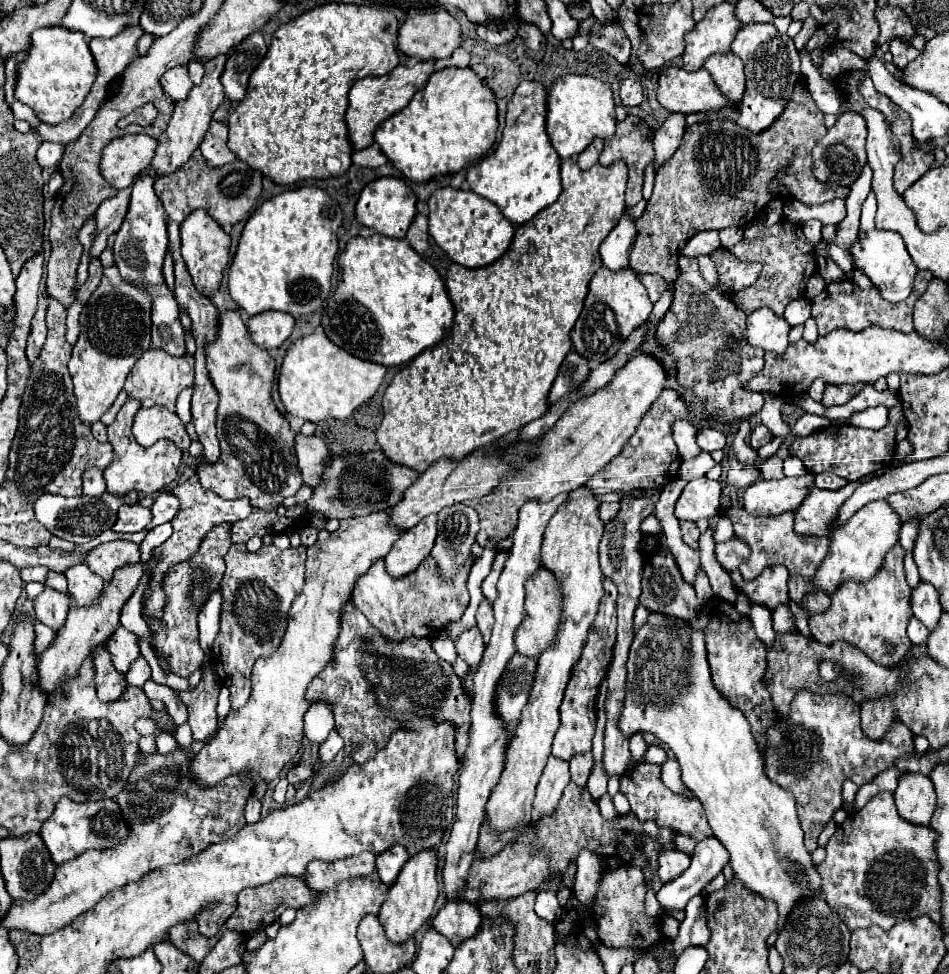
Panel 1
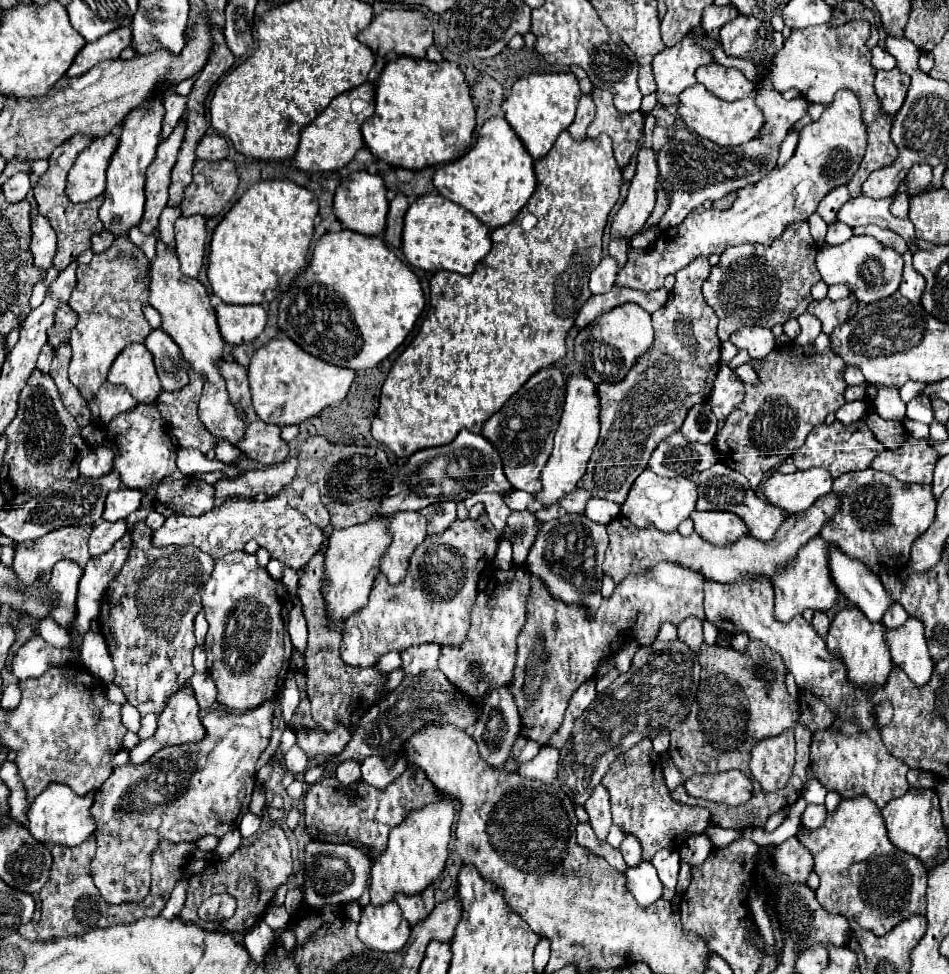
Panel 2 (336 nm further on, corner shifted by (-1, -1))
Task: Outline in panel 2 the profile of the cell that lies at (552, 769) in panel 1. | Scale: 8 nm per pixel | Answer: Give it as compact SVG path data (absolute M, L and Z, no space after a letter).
M544 745L532 761L522 763L518 767L518 773L522 773L524 779L536 779L546 785L552 785L558 777L558 757L560 757L560 751L556 747Z

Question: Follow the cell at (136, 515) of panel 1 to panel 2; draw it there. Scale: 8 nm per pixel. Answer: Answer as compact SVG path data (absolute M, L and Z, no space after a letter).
M120 487L118 491L110 493L110 497L106 497L104 519L112 523L126 519L130 513L134 513L140 507L140 503L142 503L142 491Z

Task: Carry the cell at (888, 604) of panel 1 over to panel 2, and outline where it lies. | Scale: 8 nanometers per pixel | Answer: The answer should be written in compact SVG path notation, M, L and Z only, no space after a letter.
M846 607L840 613L836 613L826 635L826 645L846 663L850 681L858 685L864 683L882 685L894 665L890 657L890 647L886 645L886 627L882 623L872 623L870 619L866 619L858 607Z

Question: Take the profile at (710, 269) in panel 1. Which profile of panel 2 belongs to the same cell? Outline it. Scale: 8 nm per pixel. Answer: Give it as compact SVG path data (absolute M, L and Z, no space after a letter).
M808 223L788 225L786 231L772 245L766 245L766 247L754 243L754 245L738 245L738 247L726 249L720 255L720 263L710 269L710 275L702 285L706 303L716 311L720 319L718 337L726 341L740 327L746 327L746 325L774 327L778 323L786 323L790 317L800 317L802 313L806 313L808 305L814 301L810 295L810 287L820 281L818 269L816 269L816 255L818 255L818 245L810 235Z

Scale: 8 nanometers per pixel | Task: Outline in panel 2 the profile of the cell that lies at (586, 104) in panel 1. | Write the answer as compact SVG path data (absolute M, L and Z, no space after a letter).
M574 73L528 75L514 83L510 95L502 103L502 111L506 121L514 127L516 135L520 135L528 153L534 159L542 159L554 147L558 135L572 125L580 97L582 89Z

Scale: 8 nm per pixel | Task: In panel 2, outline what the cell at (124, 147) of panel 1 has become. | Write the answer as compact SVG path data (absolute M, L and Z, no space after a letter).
M106 135L100 139L94 139L92 145L88 145L76 159L74 167L68 173L68 187L66 193L70 195L72 203L90 201L92 197L98 197L106 189L106 169L110 165L110 159L114 151L118 149L118 137Z

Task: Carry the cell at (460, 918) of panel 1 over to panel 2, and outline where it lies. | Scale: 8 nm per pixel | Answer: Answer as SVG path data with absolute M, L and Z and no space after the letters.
M432 887L426 889L426 893L422 893L422 897L398 897L396 903L400 905L400 909L402 909L402 913L404 913L404 917L410 925L416 925L416 923L424 921L436 905Z

